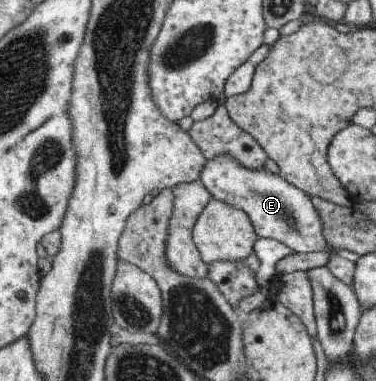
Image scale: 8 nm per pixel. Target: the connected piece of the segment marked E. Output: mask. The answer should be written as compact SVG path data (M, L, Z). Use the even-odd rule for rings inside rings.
M227 154L210 159L203 168L200 180L213 198L246 211L259 237L276 239L295 252L325 251L333 255L324 234L323 218L311 196L289 183L280 173L247 167Z

